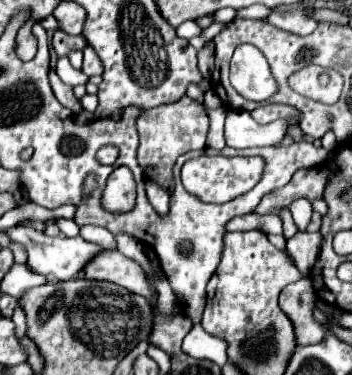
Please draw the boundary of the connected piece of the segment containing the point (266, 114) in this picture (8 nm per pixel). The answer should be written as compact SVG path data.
M262 104L256 110L252 110L252 118L258 124L270 124L278 118L288 118L288 116L296 116L298 120L298 112L290 106L282 106L282 104Z

